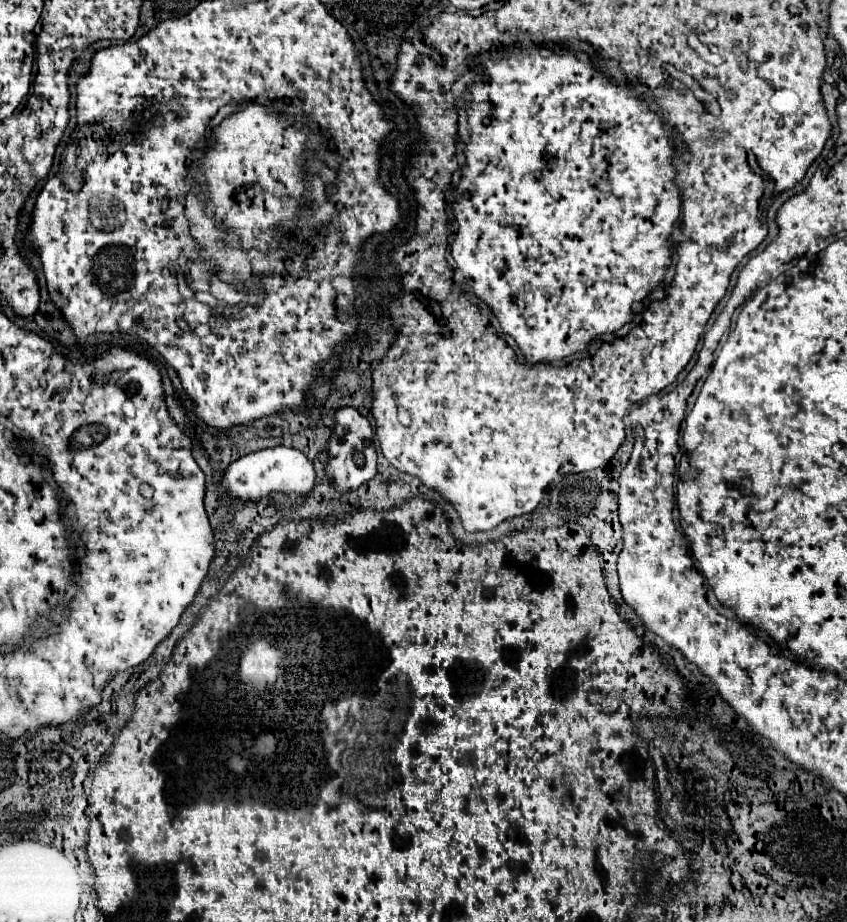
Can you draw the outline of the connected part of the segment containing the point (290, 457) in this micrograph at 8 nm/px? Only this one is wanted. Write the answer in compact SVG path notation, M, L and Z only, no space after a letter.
M280 445L280 447L260 449L256 453L248 453L248 455L240 457L234 465L228 467L220 485L225 486L224 488L230 495L238 501L260 503L262 499L272 499L274 493L282 493L282 495L310 493L316 485L316 473L314 473L310 459L302 451L298 451L294 447Z

